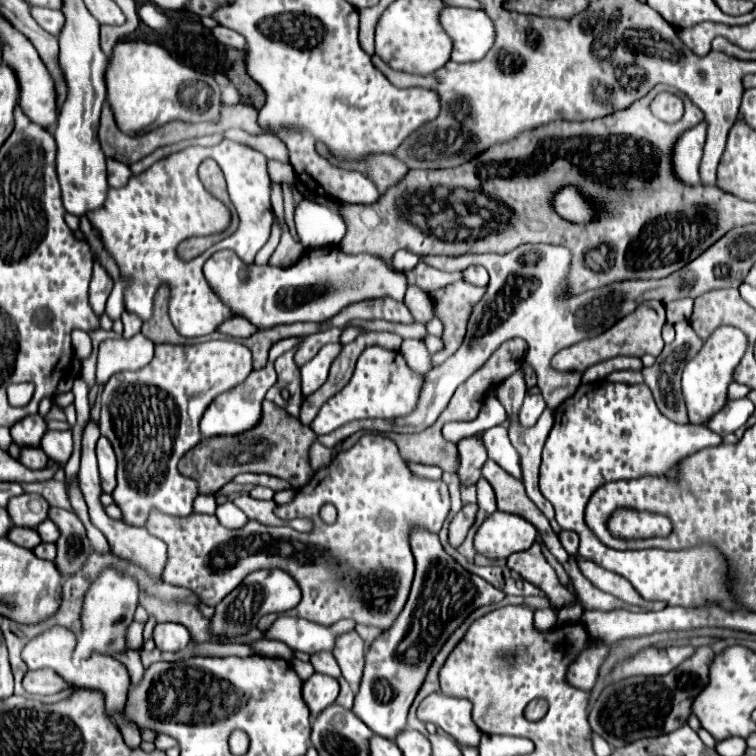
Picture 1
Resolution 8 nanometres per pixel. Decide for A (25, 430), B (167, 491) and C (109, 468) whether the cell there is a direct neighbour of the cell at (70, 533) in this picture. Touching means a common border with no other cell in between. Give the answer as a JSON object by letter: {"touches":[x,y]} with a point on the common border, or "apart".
{"A":"apart","B":"apart","C":"apart"}

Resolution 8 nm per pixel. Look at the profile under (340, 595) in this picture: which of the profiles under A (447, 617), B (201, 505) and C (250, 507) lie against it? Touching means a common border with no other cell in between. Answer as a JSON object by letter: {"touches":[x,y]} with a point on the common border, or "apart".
{"A":{"touches":[414,571]},"B":{"touches":[203,513]},"C":{"touches":[265,524]}}

